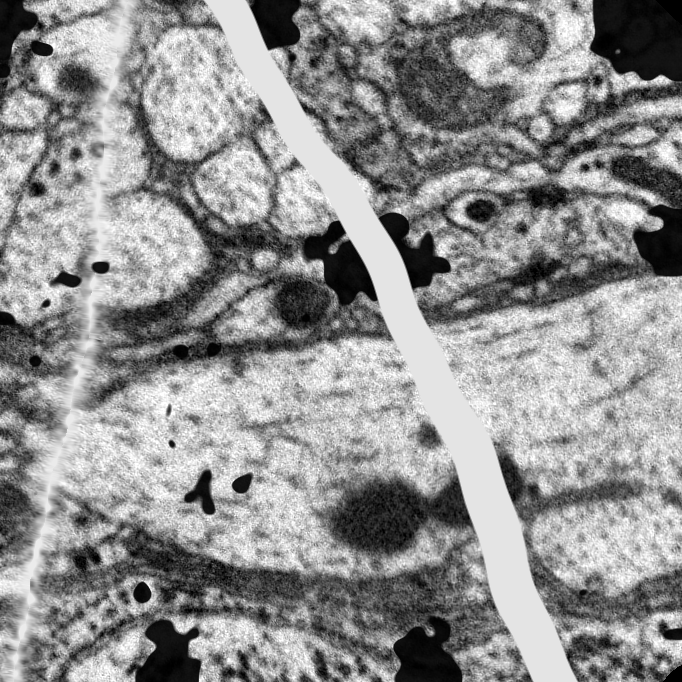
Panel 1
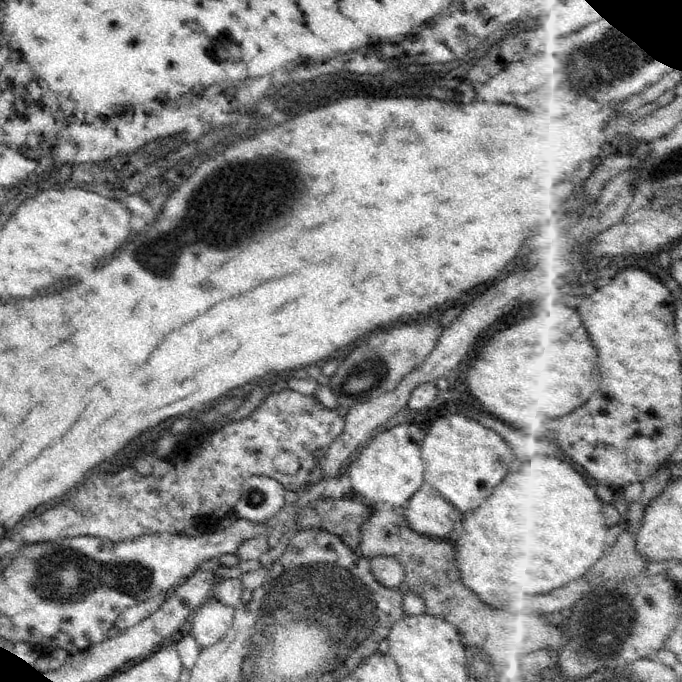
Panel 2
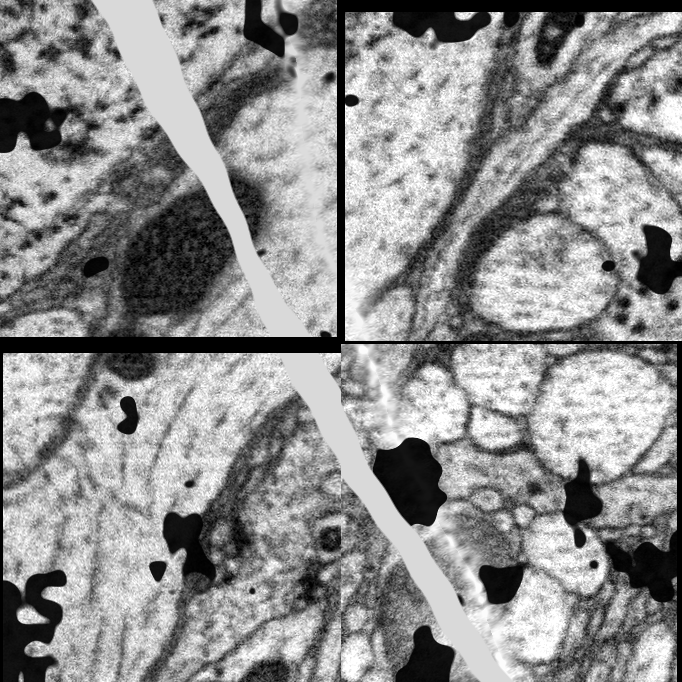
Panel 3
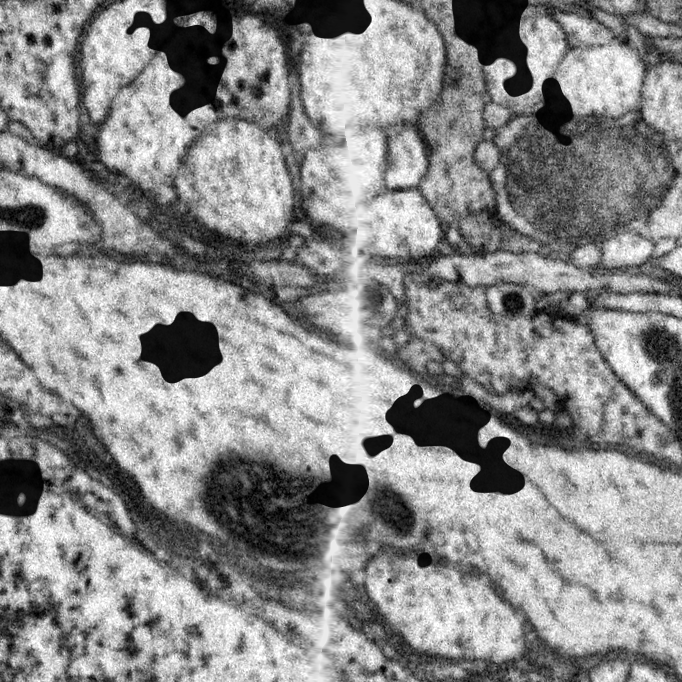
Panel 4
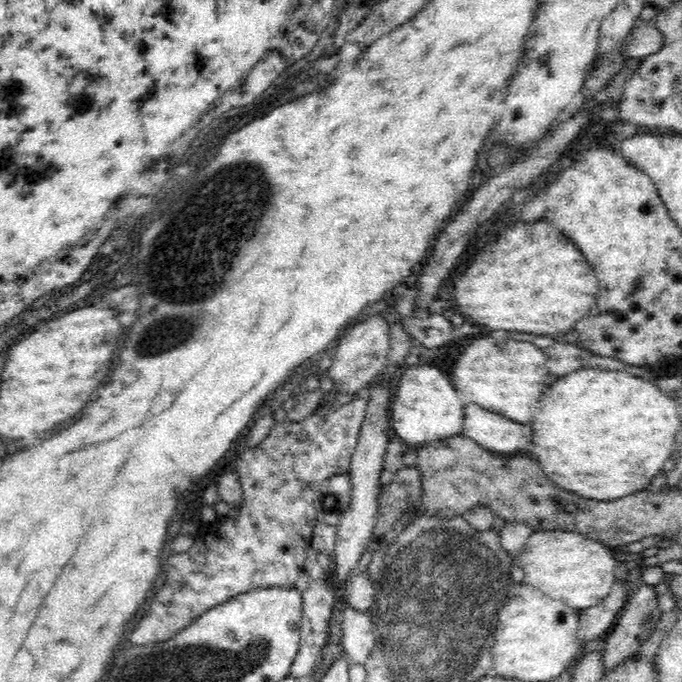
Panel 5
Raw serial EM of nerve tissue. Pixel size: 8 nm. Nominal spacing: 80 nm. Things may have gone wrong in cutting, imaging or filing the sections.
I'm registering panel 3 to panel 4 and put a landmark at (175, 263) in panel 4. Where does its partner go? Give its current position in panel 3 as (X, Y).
(467, 196)

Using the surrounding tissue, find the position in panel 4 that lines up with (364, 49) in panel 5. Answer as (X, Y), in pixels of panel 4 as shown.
(49, 392)

